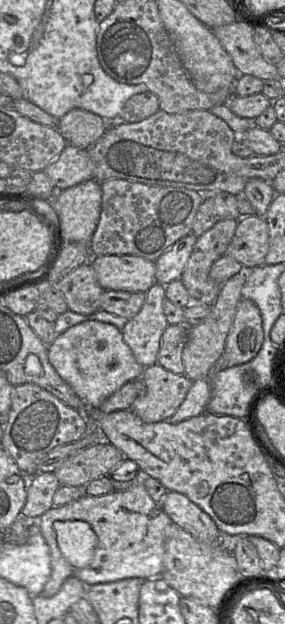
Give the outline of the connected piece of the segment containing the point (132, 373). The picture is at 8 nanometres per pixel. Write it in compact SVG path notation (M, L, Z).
M88 320L68 328L56 336L48 346L48 359L59 376L73 389L80 400L91 409L99 409L101 403L118 391L124 384L142 376L145 367L135 359L132 350L123 340L122 331L115 325Z

